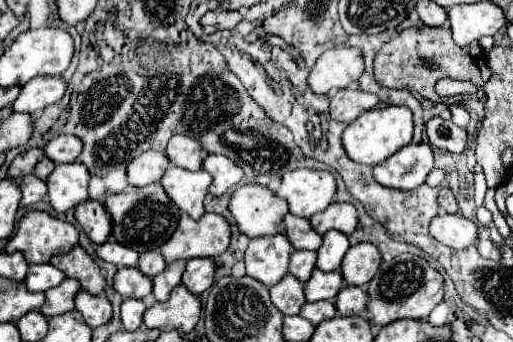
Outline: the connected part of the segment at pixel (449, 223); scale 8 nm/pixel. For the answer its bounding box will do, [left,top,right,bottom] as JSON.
[430,213,478,251]

